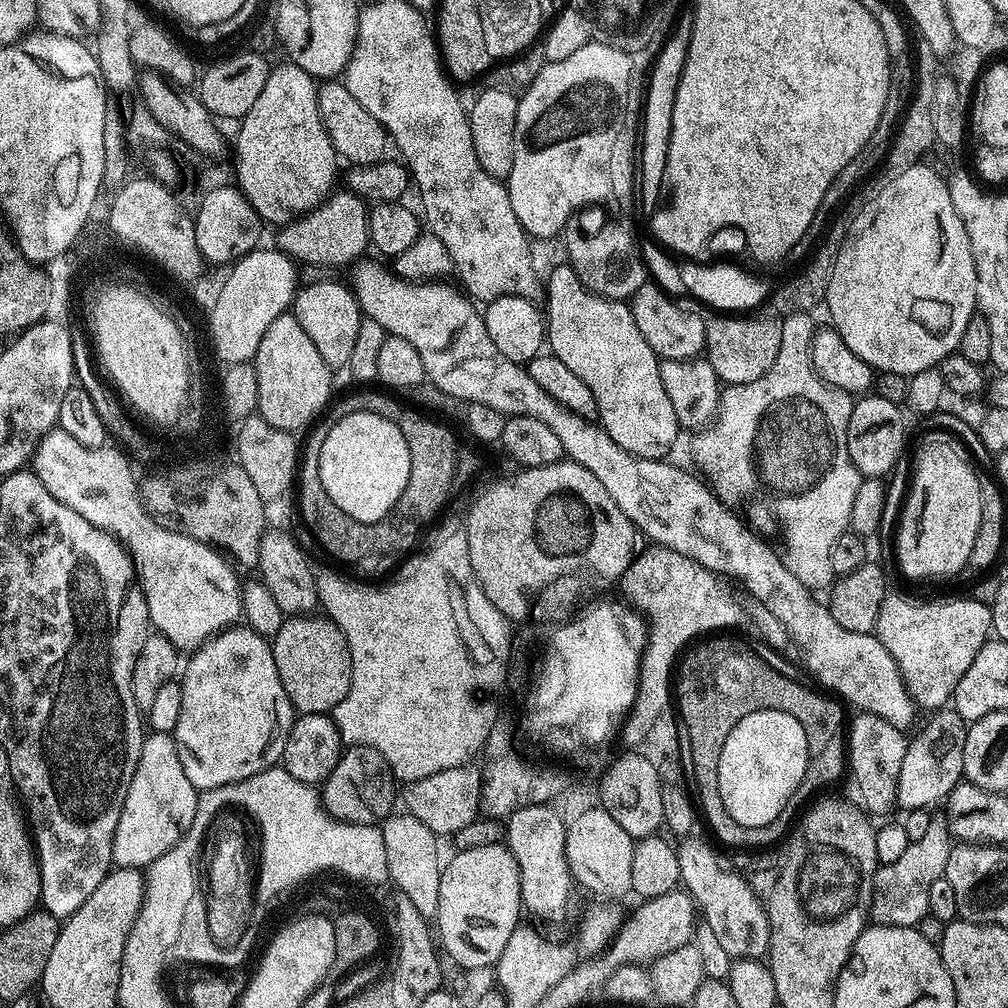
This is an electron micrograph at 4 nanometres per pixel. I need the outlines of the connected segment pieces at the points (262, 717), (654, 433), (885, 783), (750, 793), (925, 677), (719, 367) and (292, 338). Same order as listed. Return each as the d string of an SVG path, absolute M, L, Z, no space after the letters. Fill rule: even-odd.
M226 628L220 635L195 649L183 665L180 689L182 711L178 714L178 726L174 735L182 770L186 770L186 778L190 778L197 790L242 782L281 763L292 729L294 709L282 686L282 678L278 678L278 666L274 666L271 643L253 628Z
M561 262L548 276L546 344L551 355L562 358L562 363L574 370L590 390L594 390L598 423L610 438L614 438L614 442L618 442L618 446L622 446L622 450L647 460L663 460L669 455L667 452L675 446L676 435L681 435L682 429L674 418L674 406L670 406L670 397L662 386L661 359L650 350L646 338L642 338L642 330L638 330L638 322L634 322L632 309L625 301L607 300L605 296L588 291L572 265Z
M860 712L853 720L851 717L846 728L846 764L850 769L850 776L852 772L856 792L860 795L859 803L865 813L873 817L884 816L896 808L898 773L902 771L902 758L906 758L907 749L905 733L890 726L890 722L869 712Z
M758 710L754 714L746 714L746 718L739 720L730 730L726 746L722 746L722 754L718 758L718 794L722 794L722 803L726 810L730 810L732 823L758 830L779 820L782 810L793 803L807 765L806 730L802 730L797 720L781 710Z
M896 590L889 591L882 602L882 610L878 610L875 636L882 646L890 650L890 658L898 666L908 692L921 709L940 710L951 701L954 690L958 686L962 674L966 674L970 662L974 662L974 654L982 650L982 646L990 638L992 631L992 610L989 605L971 598L965 600L928 600L923 604L920 600L907 600L899 596Z
M716 314L706 323L708 347L706 359L714 366L714 374L725 385L758 382L774 358L778 358L778 346L782 346L782 326L780 320L759 320L756 314Z
M285 314L275 318L262 336L254 359L258 374L258 414L283 432L300 434L300 431L329 407L333 399L333 369L318 354L314 342L302 326L298 326L298 318Z

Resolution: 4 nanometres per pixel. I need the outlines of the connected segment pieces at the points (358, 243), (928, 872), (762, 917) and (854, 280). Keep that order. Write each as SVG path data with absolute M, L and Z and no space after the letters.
M351 190L333 191L324 203L315 210L293 220L279 229L280 237L274 241L275 247L301 265L313 264L316 268L340 268L343 264L352 266L361 259L364 251L369 251L368 213L369 205L364 197Z
M934 822L926 830L924 837L909 842L898 862L880 864L876 877L872 880L871 923L903 928L917 927L920 919L928 915L930 885L938 882L938 878L944 875L952 847L954 841L948 833L947 823Z
M688 838L684 845L676 848L678 854L678 866L680 867L680 882L688 894L696 901L699 915L703 923L714 932L714 938L718 938L726 954L738 960L760 960L769 955L772 947L772 935L770 934L770 922L768 921L768 909L765 901L756 897L756 892L747 884L745 877L735 870L726 869L720 865L716 852L704 840Z
M921 162L910 166L906 174L902 174L890 186L886 186L881 192L875 193L871 197L872 201L857 214L848 224L848 233L844 243L838 250L838 262L834 262L834 274L830 277L830 286L826 297L826 309L831 327L877 373L889 372L890 374L902 374L911 378L927 368L934 368L941 360L953 355L959 349L962 342L962 334L966 334L966 324L970 318L977 315L978 305L976 303L976 254L972 250L972 243L968 237L968 231L964 225L964 220L958 218L958 210L954 210L954 202L950 202L950 190L947 179L943 175L939 176L932 168L927 168L927 163Z

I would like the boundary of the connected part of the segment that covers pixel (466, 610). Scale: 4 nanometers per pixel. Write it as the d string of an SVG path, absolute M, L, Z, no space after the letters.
M448 520L429 538L428 548L422 548L413 551L405 559L409 560L389 580L384 580L381 584L367 584L364 580L343 576L342 573L335 572L332 568L317 567L315 569L319 607L323 615L336 623L338 630L342 630L346 638L346 646L350 650L350 666L352 667L350 690L346 690L346 698L342 698L342 702L338 702L338 706L332 708L331 718L336 723L340 739L345 745L361 744L378 750L378 754L386 758L393 777L405 785L412 784L418 779L436 776L440 772L451 773L453 770L463 769L469 763L467 760L471 756L476 756L479 752L481 755L482 749L489 743L488 735L491 734L492 727L496 724L496 695L499 694L500 687L503 686L504 679L508 676L508 655L512 652L513 625L501 614L498 606L494 606L494 602L486 598L474 574L474 566L470 566L470 542L467 527L461 521L459 524L456 520Z

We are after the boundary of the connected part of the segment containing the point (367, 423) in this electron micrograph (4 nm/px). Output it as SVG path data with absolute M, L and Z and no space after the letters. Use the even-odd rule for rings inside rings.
M354 410L331 425L332 429L324 432L322 450L318 458L318 470L322 474L322 486L326 494L350 518L363 524L377 524L379 520L389 516L392 508L402 498L402 490L406 490L406 482L410 478L410 446L406 446L406 438L402 438L402 430L394 422L390 422L378 412Z

